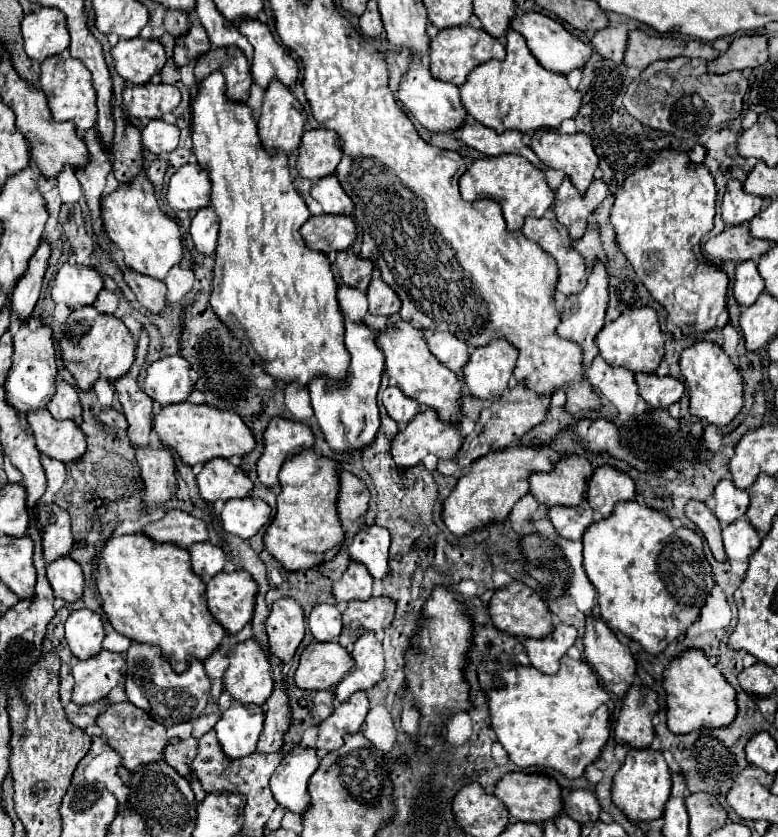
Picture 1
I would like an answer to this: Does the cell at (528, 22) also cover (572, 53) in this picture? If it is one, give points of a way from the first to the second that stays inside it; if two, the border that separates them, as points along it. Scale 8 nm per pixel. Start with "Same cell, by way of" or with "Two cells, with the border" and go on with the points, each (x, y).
Same cell, by way of (547, 35)

